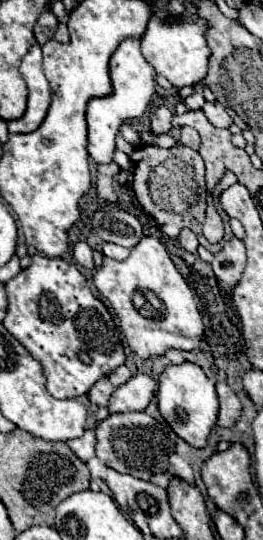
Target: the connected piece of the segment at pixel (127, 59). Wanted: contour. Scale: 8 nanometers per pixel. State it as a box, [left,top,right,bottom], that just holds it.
[86,39,154,163]

